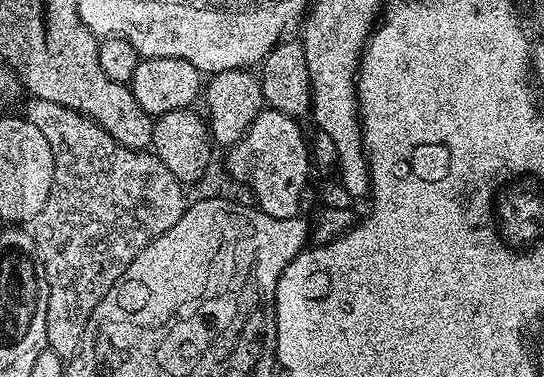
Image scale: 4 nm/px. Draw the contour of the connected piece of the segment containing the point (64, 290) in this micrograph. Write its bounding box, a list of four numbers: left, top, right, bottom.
[28,97,187,360]

